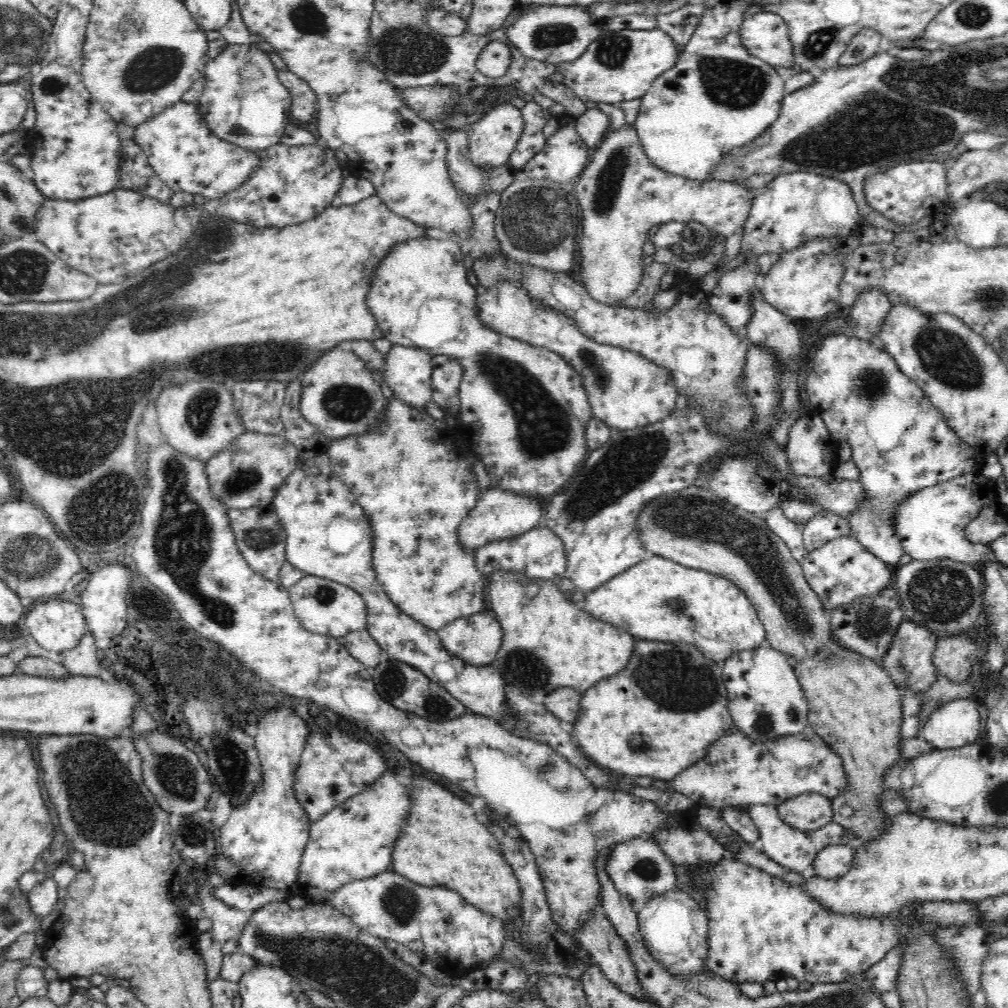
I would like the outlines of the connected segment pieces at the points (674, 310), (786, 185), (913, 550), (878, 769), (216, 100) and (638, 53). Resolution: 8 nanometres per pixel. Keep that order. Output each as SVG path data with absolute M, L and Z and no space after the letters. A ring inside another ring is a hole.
M496 252L492 256L480 258L473 262L470 269L472 279L475 283L485 286L486 289L492 288L498 280L504 282L517 282L522 288L526 289L527 294L534 302L539 302L545 308L553 308L558 312L563 312L569 316L578 327L578 330L593 338L600 344L607 344L618 348L624 348L632 352L637 352L648 360L664 368L670 375L670 383L675 387L680 396L681 402L691 408L697 408L706 418L716 418L720 414L720 406L726 401L726 408L748 408L752 410L752 401L742 389L742 372L746 364L746 350L751 344L746 335L740 336L727 326L711 307L700 309L698 304L708 300L705 292L694 292L694 294L681 294L679 301L668 311L657 313L656 309L652 312L644 311L642 308L626 308L620 306L610 306L603 302L593 300L592 296L586 291L586 287L573 273L552 272L542 267L532 266L531 264L518 263L511 260L502 252Z
M790 172L776 176L765 187L764 191L756 195L752 200L750 214L744 222L742 230L742 246L739 256L729 263L729 268L734 268L744 262L744 259L754 256L759 257L764 253L783 252L798 248L799 244L811 238L833 236L848 236L856 232L861 224L860 211L854 200L852 189L846 182L832 177L814 174L812 172Z
M979 469L963 476L922 488L898 505L894 515L896 534L901 540L903 551L914 560L938 560L944 558L966 566L981 568L986 560L995 559L991 545L972 543L966 538L966 526L980 516L984 506L998 501L995 480L986 479Z
M690 486L689 488L684 488L684 490L680 492L672 492L672 494L662 494L662 496L650 500L650 502L647 502L641 508L640 516L638 516L637 535L639 536L642 546L648 550L650 554L661 556L668 560L674 560L686 568L696 568L698 570L719 574L722 578L727 578L730 582L738 586L738 588L744 592L744 595L750 599L750 603L755 607L760 620L763 622L766 640L770 642L772 648L785 653L791 659L793 669L801 684L803 695L807 699L807 706L809 707L809 713L807 714L809 726L812 726L814 732L820 734L820 737L826 741L840 757L842 757L842 765L844 765L846 779L848 779L848 790L832 800L833 822L841 824L846 830L850 829L850 831L856 835L856 842L869 841L870 839L878 838L878 836L882 834L882 831L885 831L892 822L892 817L888 816L879 807L878 797L886 790L883 785L883 776L885 775L885 772L902 759L899 749L899 742L903 739L900 733L902 724L902 691L894 684L892 677L886 672L886 669L878 665L874 659L870 659L859 652L850 651L840 640L835 638L831 631L829 612L822 606L822 601L818 599L818 595L810 589L810 585L803 573L803 566L792 556L788 545L770 530L766 521L758 518L759 515L746 512L733 504L726 504L726 502L727 501L718 498L713 491L698 488L698 486Z
M256 43L229 44L224 52L206 64L203 76L203 93L196 103L202 121L211 130L211 134L256 153L280 144L284 128L290 125L288 120L292 97L279 81L277 69L268 54L259 50ZM244 66L257 66L262 73L261 78L240 77L238 72Z
M663 30L602 31L604 34L588 46L587 52L574 62L555 66L564 77L562 86L570 88L574 95L586 102L606 102L618 105L624 100L641 99L652 82L678 60L681 50Z

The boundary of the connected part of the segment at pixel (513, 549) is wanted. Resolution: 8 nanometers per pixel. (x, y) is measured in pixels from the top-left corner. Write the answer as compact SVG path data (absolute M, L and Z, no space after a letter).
M543 524L520 536L490 542L490 544L478 548L475 557L475 565L482 573L482 578L488 578L491 572L499 570L522 572L531 581L535 579L557 581L566 576L567 558L564 543L558 535Z

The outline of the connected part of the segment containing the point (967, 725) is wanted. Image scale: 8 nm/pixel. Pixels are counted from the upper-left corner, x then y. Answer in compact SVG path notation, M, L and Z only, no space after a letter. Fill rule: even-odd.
M974 697L957 698L930 712L920 735L936 749L960 748L980 736L981 705Z

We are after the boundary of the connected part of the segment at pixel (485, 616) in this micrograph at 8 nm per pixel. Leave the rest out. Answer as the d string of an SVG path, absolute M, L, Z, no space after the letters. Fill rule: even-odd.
M490 611L462 616L437 631L444 648L472 666L491 666L500 650L504 631Z

